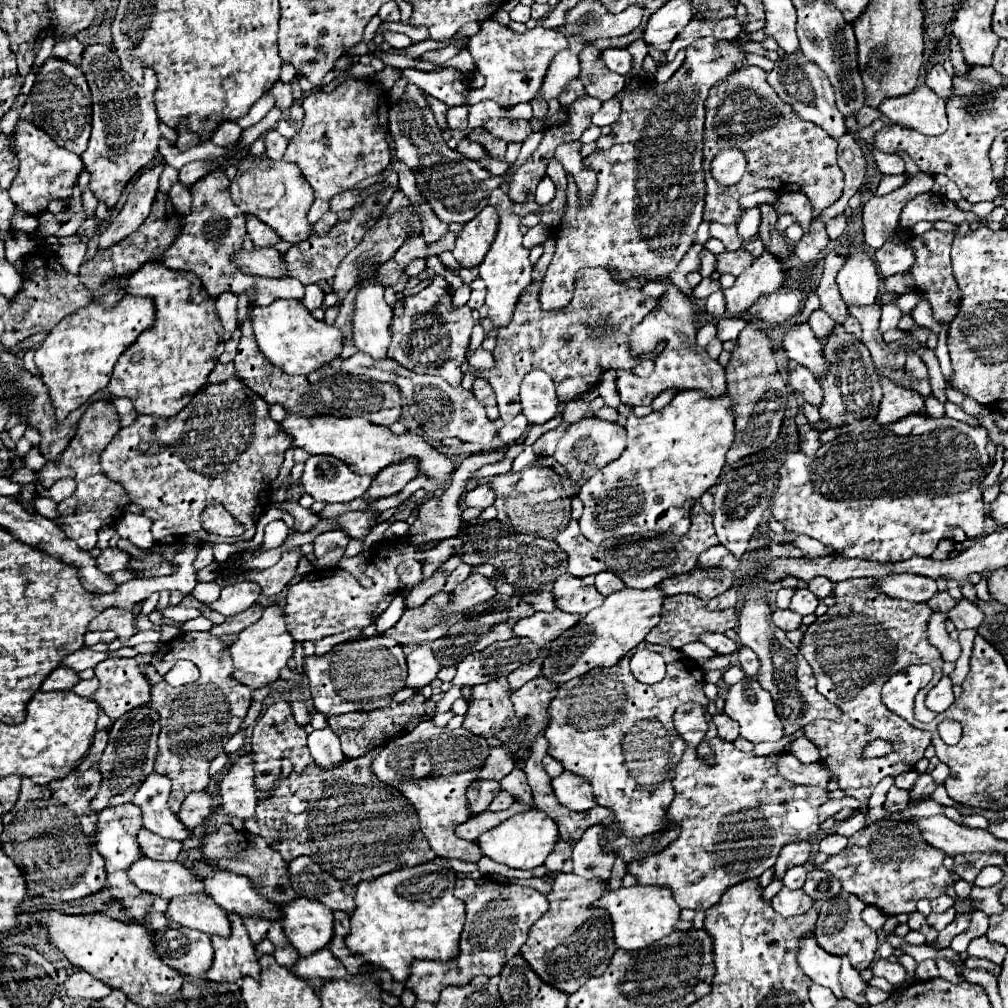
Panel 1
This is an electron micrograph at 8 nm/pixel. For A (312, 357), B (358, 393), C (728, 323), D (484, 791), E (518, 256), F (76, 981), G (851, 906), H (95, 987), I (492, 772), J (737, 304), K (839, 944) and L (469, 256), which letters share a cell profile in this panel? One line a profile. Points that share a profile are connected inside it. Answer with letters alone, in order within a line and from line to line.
A
B
C
D
E
F H
G K
I
J
L

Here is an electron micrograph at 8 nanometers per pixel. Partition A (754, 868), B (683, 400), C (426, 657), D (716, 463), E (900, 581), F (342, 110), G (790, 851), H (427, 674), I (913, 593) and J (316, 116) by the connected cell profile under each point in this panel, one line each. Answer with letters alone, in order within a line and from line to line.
A
B D
C H
E I
F J
G

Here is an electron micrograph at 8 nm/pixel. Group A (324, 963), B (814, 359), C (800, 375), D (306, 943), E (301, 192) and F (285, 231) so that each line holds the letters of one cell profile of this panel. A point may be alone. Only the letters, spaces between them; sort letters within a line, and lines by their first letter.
A
B
C
D
E F

